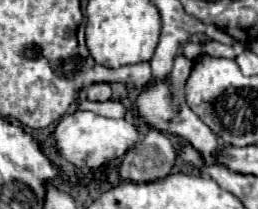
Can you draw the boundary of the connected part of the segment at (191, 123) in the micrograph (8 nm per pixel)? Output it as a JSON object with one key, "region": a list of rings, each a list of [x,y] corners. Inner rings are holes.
{"region":[[[179,54],[175,58],[175,68],[171,72],[171,76],[163,82],[151,82],[145,90],[141,90],[139,98],[137,98],[137,118],[143,120],[145,124],[167,132],[169,136],[179,136],[183,140],[187,140],[193,148],[197,148],[205,158],[215,158],[219,154],[219,142],[217,136],[199,120],[199,116],[195,116],[191,112],[191,108],[185,102],[185,92],[183,92],[183,84],[191,72],[193,62],[189,58],[185,58],[183,54]]]}

